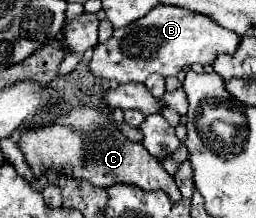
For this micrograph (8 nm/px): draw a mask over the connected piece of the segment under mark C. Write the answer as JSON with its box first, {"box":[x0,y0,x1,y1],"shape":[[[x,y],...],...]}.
{"box":[18,107,180,201],"shape":[[[74,107],[70,115],[58,117],[54,125],[24,129],[18,139],[18,147],[26,157],[26,163],[32,167],[36,177],[42,177],[46,171],[60,171],[64,177],[86,179],[92,185],[110,187],[114,183],[140,185],[144,191],[164,189],[172,201],[180,199],[180,191],[174,179],[162,169],[160,161],[152,157],[144,145],[128,141],[116,127],[110,123],[96,107]]]}

